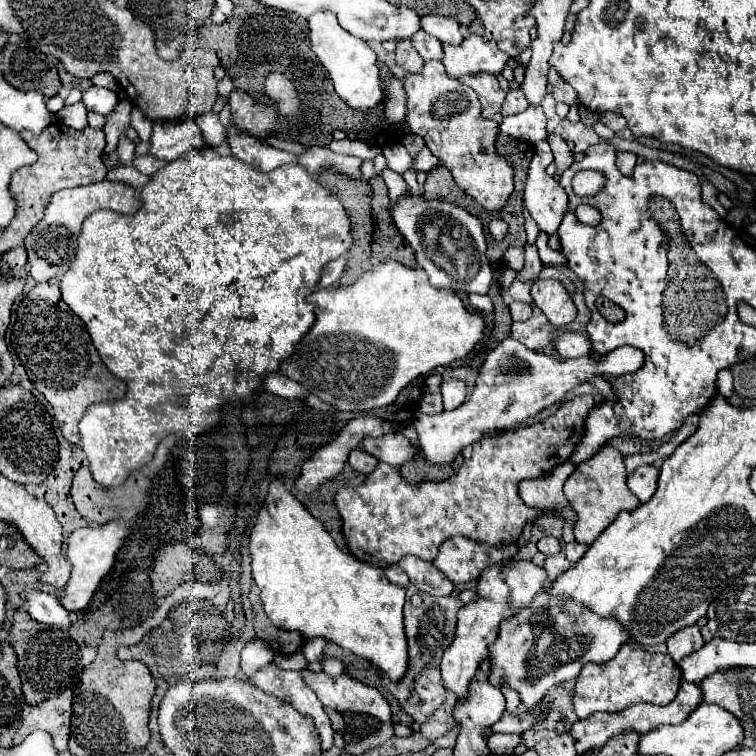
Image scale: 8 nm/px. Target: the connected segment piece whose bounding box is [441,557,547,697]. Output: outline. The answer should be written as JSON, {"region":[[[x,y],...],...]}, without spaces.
{"region":[[[519,557],[491,565],[481,573],[477,581],[477,599],[459,609],[455,639],[441,659],[441,675],[447,689],[457,693],[457,697],[467,695],[467,687],[477,671],[479,661],[487,659],[487,645],[497,639],[501,621],[509,617],[509,613],[515,613],[519,607],[527,605],[529,599],[545,587],[545,583],[547,573],[543,567],[537,567],[531,561],[523,561]]]}

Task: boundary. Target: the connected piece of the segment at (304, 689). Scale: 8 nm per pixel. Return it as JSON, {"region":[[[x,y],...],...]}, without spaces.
{"region":[[[271,661],[269,665],[257,669],[253,675],[249,675],[249,679],[255,687],[259,687],[267,693],[273,693],[275,697],[291,703],[303,715],[309,715],[315,721],[315,727],[319,731],[323,751],[327,751],[333,745],[335,731],[331,727],[331,721],[329,721],[327,713],[323,711],[323,705],[319,703],[317,695],[303,683],[301,673],[281,669],[275,665],[275,661]]]}

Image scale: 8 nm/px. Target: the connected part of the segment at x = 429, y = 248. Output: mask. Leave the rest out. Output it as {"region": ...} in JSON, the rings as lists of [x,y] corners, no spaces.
{"region":[[[401,195],[391,205],[391,219],[399,233],[409,241],[415,251],[417,265],[427,273],[429,281],[437,289],[451,289],[461,293],[487,295],[491,285],[491,267],[485,255],[485,231],[477,217],[441,199],[427,199],[423,195]]]}

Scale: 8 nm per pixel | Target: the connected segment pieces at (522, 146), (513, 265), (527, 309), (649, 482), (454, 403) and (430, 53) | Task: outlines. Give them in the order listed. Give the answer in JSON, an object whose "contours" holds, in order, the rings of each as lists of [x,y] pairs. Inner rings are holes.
{"contours":[[[[499,135],[497,143],[495,143],[495,149],[503,159],[509,161],[509,165],[513,165],[513,171],[515,171],[515,189],[513,189],[513,193],[523,193],[529,163],[533,159],[533,145],[511,139],[507,135]]],[[[523,247],[507,249],[505,255],[503,255],[503,263],[513,271],[521,271],[521,267],[523,267]]],[[[511,303],[509,305],[513,321],[527,321],[531,317],[531,305],[529,303]]],[[[643,465],[627,477],[629,489],[635,493],[635,497],[639,497],[641,503],[647,503],[653,497],[657,489],[657,481],[659,481],[659,471],[651,465]]],[[[449,379],[441,385],[441,395],[445,403],[445,411],[459,407],[467,397],[467,383],[461,379]]],[[[417,31],[417,33],[411,37],[411,43],[413,43],[413,47],[419,51],[419,55],[421,55],[425,61],[431,61],[431,59],[443,59],[443,47],[441,47],[441,41],[437,41],[435,37],[431,37],[429,33]]]]}

